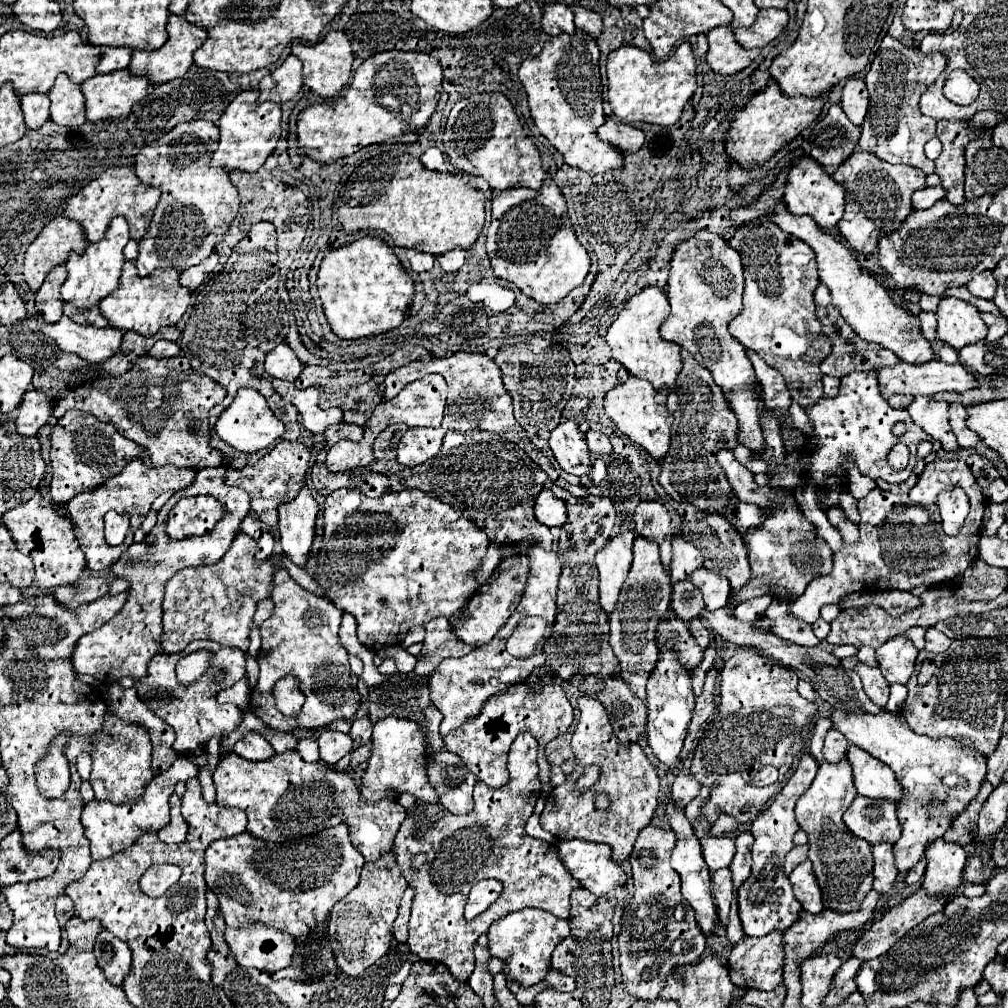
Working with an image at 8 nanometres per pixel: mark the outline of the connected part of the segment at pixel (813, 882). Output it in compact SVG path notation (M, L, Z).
M807 859L805 863L797 865L791 875L789 881L793 883L793 891L795 897L801 901L803 909L811 915L817 915L823 911L823 903L821 903L821 889L817 885L817 879L811 871L811 861Z

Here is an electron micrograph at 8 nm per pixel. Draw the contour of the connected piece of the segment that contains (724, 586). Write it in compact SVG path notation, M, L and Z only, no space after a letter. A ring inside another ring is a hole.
M701 567L691 575L691 583L701 591L707 611L715 611L715 609L721 609L727 605L731 587L729 587L727 579L723 579L721 575L715 575L715 573L707 571L705 567Z

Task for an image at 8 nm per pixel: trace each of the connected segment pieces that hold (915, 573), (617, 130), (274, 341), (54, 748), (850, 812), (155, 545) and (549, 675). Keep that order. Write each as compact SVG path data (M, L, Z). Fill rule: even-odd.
M933 461L925 465L921 481L907 493L889 493L875 489L863 501L859 501L861 513L861 539L855 545L845 545L841 553L833 555L833 571L825 577L813 579L805 593L789 605L789 613L813 625L819 619L819 609L827 603L839 603L843 595L851 591L911 591L919 585L935 585L939 581L951 581L963 573L971 561L977 559L977 543L981 537L981 519L985 509L985 497L979 491L975 477L965 461ZM947 487L963 487L971 499L971 513L965 519L965 527L957 537L949 537L941 529L941 517L935 509L937 495ZM887 521L887 523L885 523ZM895 523L895 567L887 563L883 555L883 531Z
M607 119L597 135L599 135L599 139L607 141L609 145L619 147L625 153L635 153L645 143L645 133L641 129L637 129L633 125L617 123L613 119Z
M261 221L253 225L251 231L245 235L245 239L235 245L223 269L217 275L213 275L207 285L199 287L193 293L189 319L181 339L177 341L177 345L181 347L181 353L189 359L191 367L195 371L201 371L203 375L209 375L227 391L226 398L215 405L209 414L210 445L223 453L225 467L233 467L233 469L245 467L254 460L254 456L229 447L217 437L214 424L219 415L231 405L239 389L247 385L251 385L251 388L256 389L266 398L271 411L287 427L287 433L282 435L281 439L297 441L299 437L299 413L291 403L287 403L273 391L271 377L263 371L265 355L287 339L291 321L297 321L295 319L299 317L297 311L301 311L297 303L303 305L303 301L291 301L291 299L283 301L277 291L279 267L277 267L275 243L277 243L277 233L271 223Z
M67 733L53 739L47 755L37 763L37 785L43 795L55 799L63 795L69 787L69 763L63 753L67 743Z
M857 795L851 807L843 815L845 825L853 835L877 843L897 843L901 837L901 825L897 819L897 805L885 799L867 799Z
M207 467L203 471L197 471L191 487L177 491L158 512L157 525L145 535L145 539L141 543L133 543L127 551L123 551L121 559L117 559L111 565L109 571L113 571L113 575L129 581L129 599L125 601L123 609L117 613L117 619L107 621L105 627L91 631L89 635L77 641L77 647L71 659L77 673L93 675L101 683L119 681L121 677L141 679L147 675L147 663L155 653L159 653L159 647L161 647L161 633L163 633L161 601L163 601L165 583L183 567L191 567L191 565L195 567L195 563L199 565L217 563L229 551L235 535L239 533L239 523L249 513L249 495L239 487L227 485L223 477L225 477L225 467ZM198 495L208 495L219 499L225 505L223 519L215 525L215 529L209 535L189 537L185 541L171 541L163 531L165 523L159 522L167 521L169 511L179 499Z
M551 485L551 491L557 495L557 499L563 499L567 503L567 523L561 527L557 549L563 559L557 587L559 615L555 617L553 629L543 643L543 655L549 661L529 675L529 679L535 679L529 681L529 685L559 683L571 703L573 691L601 701L609 713L609 719L613 719L611 725L615 737L623 747L629 747L631 743L637 743L645 733L647 707L627 689L627 683L619 675L619 661L615 659L609 645L609 621L607 615L599 611L599 589L595 571L595 553L603 549L603 545L611 539L615 509L613 503L605 497L575 497L557 485Z

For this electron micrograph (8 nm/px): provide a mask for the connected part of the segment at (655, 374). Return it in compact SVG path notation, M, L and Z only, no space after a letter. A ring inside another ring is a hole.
M645 287L641 289L621 311L619 319L613 321L613 325L607 329L607 343L611 347L611 355L615 361L619 361L629 375L635 375L639 379L647 379L657 391L661 387L675 389L677 387L677 375L681 371L681 347L675 343L667 343L659 335L659 327L663 325L663 319L669 315L669 301L665 293L657 287Z

